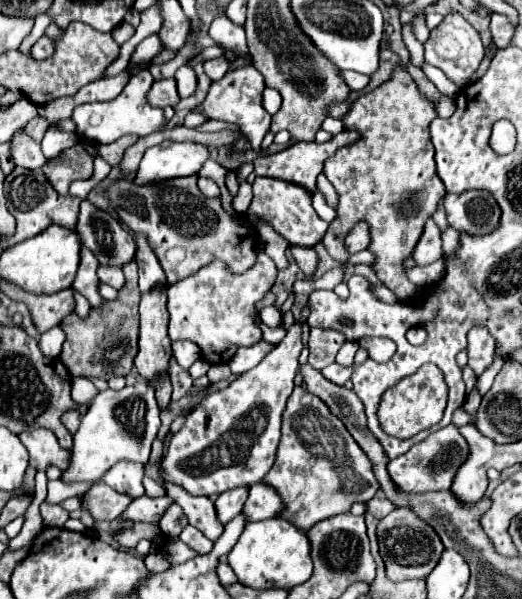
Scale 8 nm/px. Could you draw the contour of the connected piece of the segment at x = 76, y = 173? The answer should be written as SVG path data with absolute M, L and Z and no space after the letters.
M75 145L69 149L69 159L55 157L53 161L47 161L41 169L49 183L59 191L59 195L69 195L69 185L73 181L91 179L93 161L81 145Z

